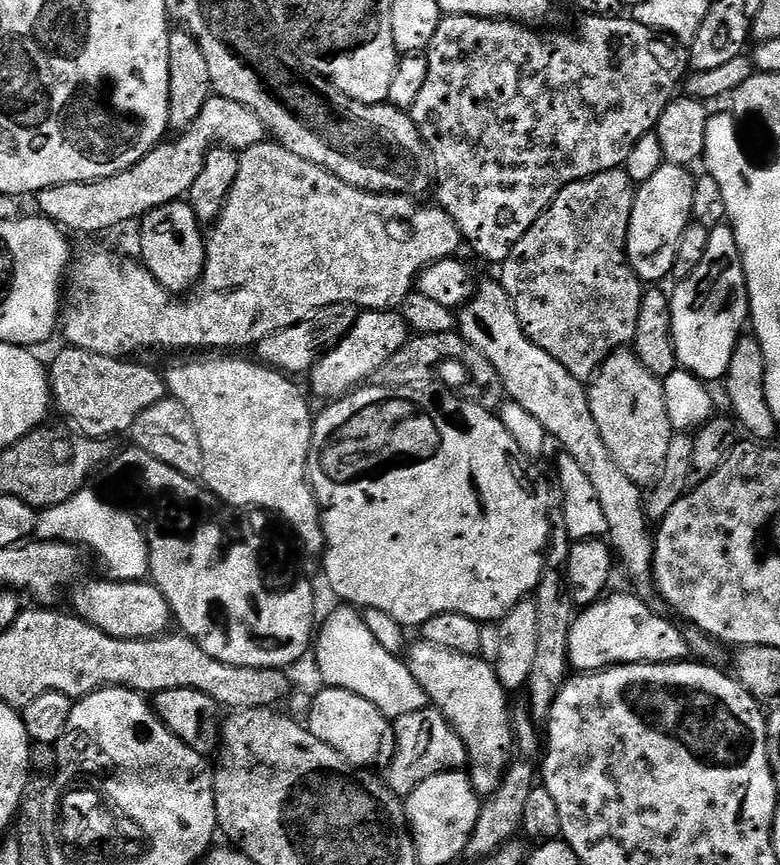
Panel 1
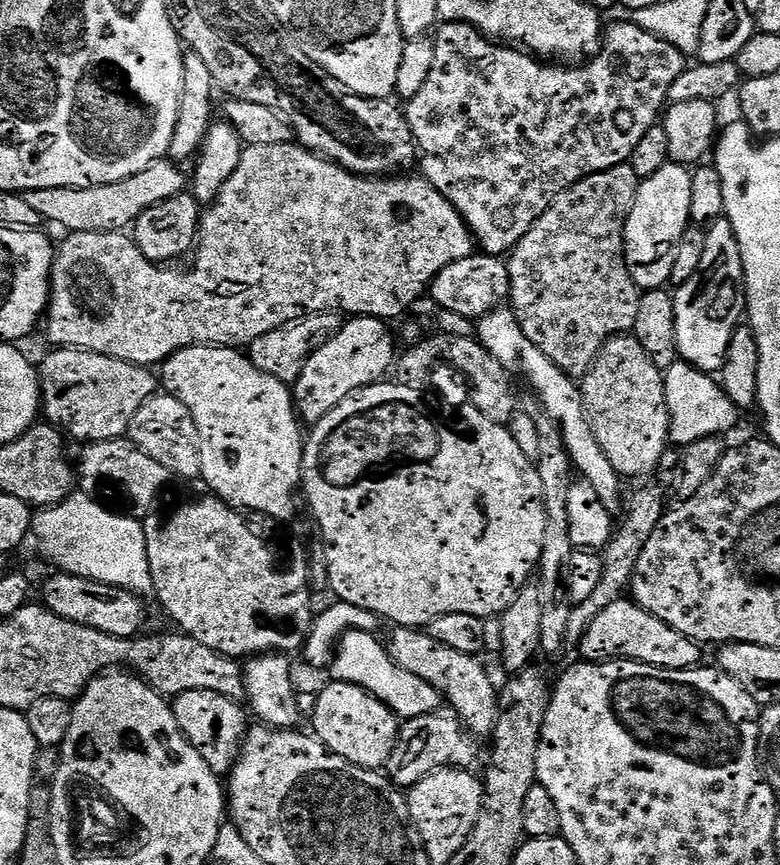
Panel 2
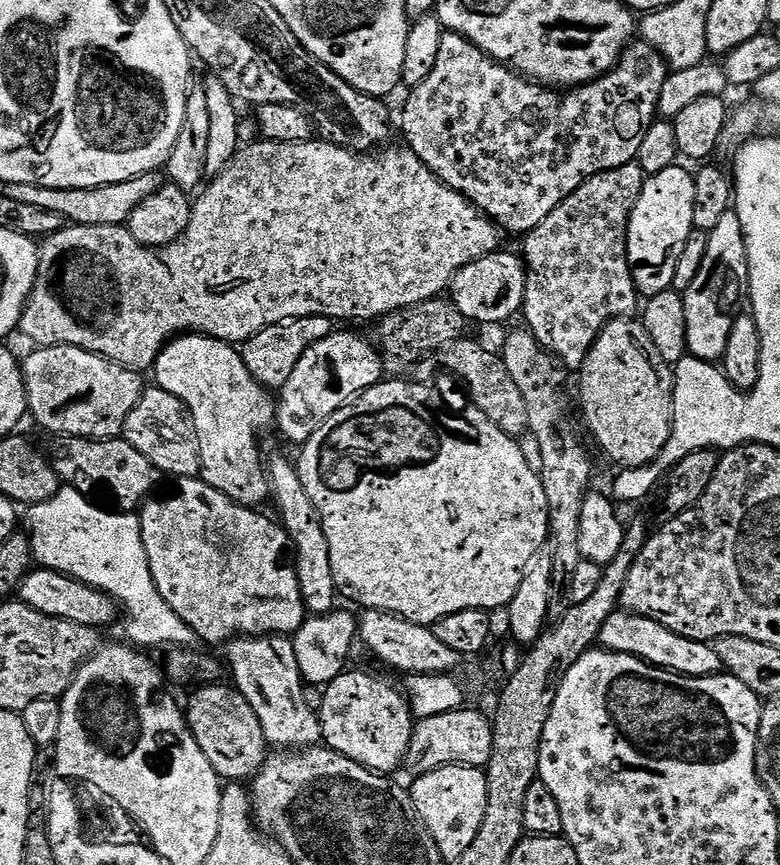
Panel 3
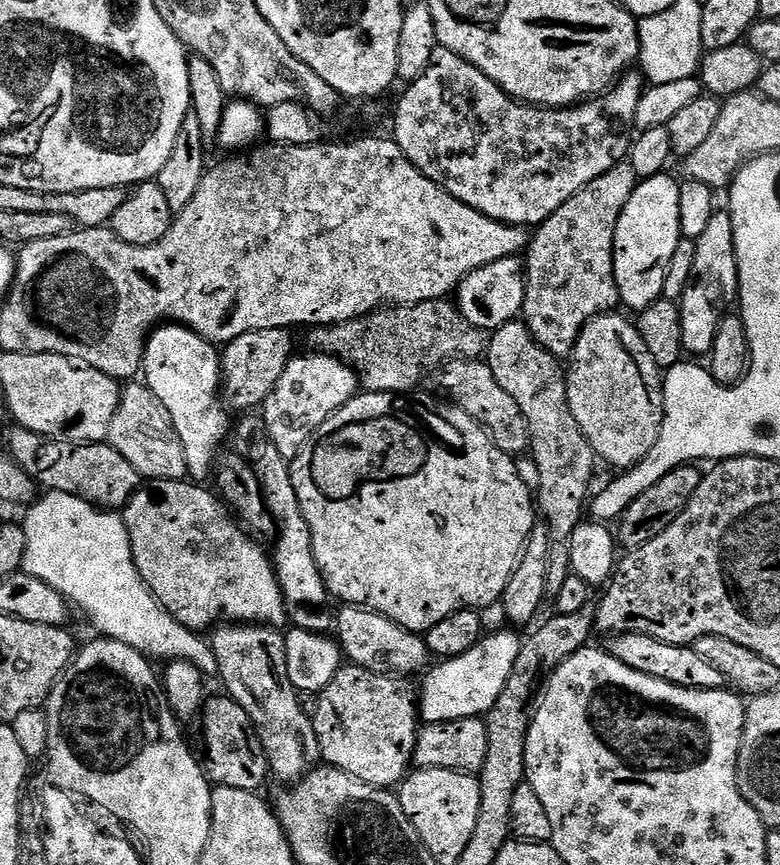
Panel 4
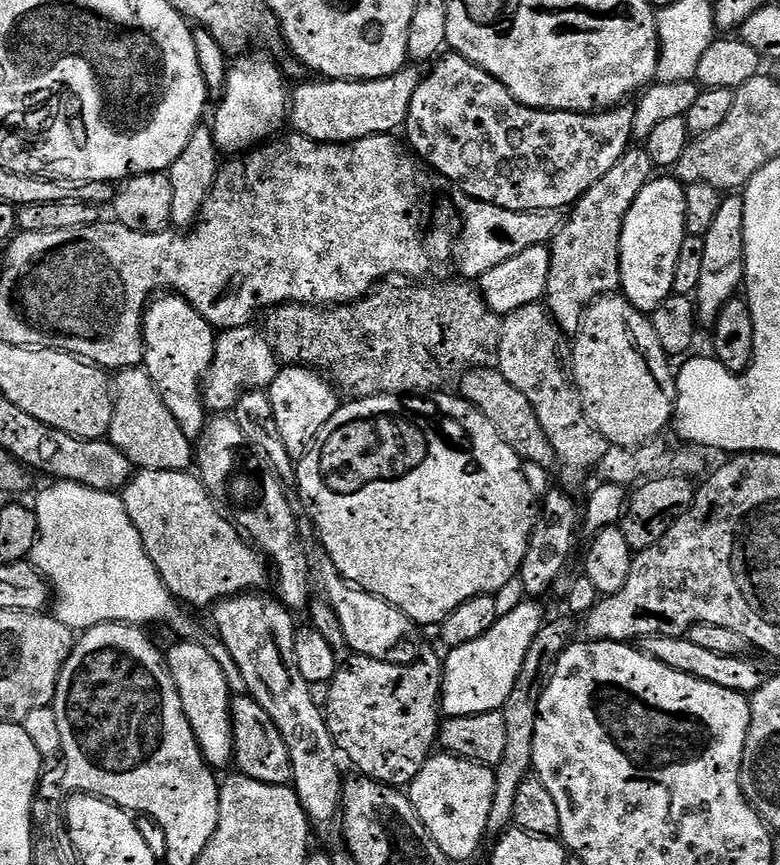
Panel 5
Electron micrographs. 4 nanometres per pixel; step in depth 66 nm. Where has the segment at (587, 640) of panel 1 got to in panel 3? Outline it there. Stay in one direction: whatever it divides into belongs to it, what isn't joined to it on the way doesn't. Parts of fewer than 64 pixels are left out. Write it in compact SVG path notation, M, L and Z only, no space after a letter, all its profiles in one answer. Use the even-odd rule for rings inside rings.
M623 610L612 613L602 626L598 644L605 652L630 654L651 664L653 668L663 668L666 672L677 672L679 676L714 676L721 671L720 659L715 647L702 640L682 638L666 630L650 616L633 616Z

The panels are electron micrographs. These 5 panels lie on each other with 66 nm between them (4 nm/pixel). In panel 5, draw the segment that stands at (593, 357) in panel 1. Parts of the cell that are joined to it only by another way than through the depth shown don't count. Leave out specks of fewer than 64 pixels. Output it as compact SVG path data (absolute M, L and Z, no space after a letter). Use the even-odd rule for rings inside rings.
M629 147L622 158L618 158L616 165L603 178L598 178L598 182L594 182L594 186L590 186L590 190L586 190L586 194L582 194L582 198L572 205L566 219L561 223L550 245L550 276L544 291L548 312L556 319L561 333L575 334L580 329L586 309L601 296L611 296L619 289L620 239L624 219L630 206L634 206L634 198L638 198L642 186L646 186L653 176L654 165L647 147Z

